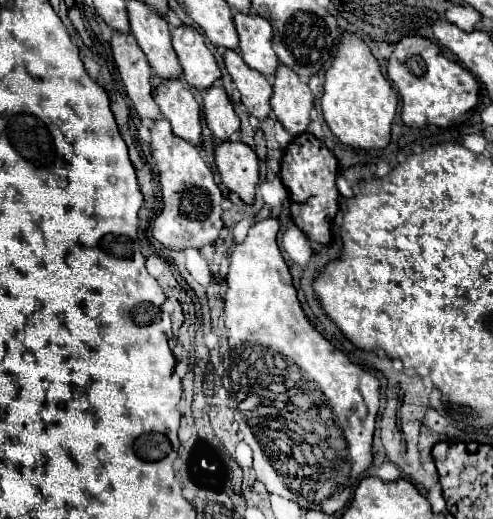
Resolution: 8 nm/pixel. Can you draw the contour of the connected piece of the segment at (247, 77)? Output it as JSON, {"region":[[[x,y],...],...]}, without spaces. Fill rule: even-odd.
{"region":[[[235,50],[225,52],[225,66],[227,66],[235,86],[239,88],[241,102],[245,104],[249,114],[255,116],[257,120],[265,120],[271,112],[269,100],[273,94],[269,80],[263,74],[259,74],[257,70],[249,68]]]}

